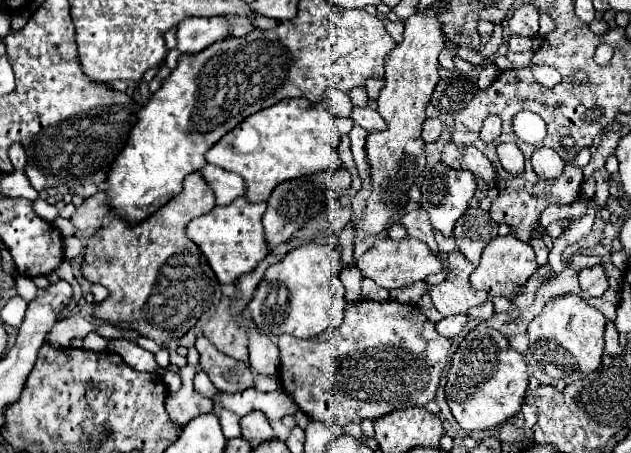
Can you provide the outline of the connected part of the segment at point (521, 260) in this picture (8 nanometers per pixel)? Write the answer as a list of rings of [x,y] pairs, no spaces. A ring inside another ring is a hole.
[[[510,234],[508,236],[496,236],[484,248],[482,260],[470,276],[470,284],[474,290],[486,290],[490,296],[512,298],[524,286],[524,282],[532,276],[532,272],[536,272],[536,268],[538,268],[536,256],[534,256],[530,244],[524,244],[522,240],[518,240],[516,236],[510,236]]]

